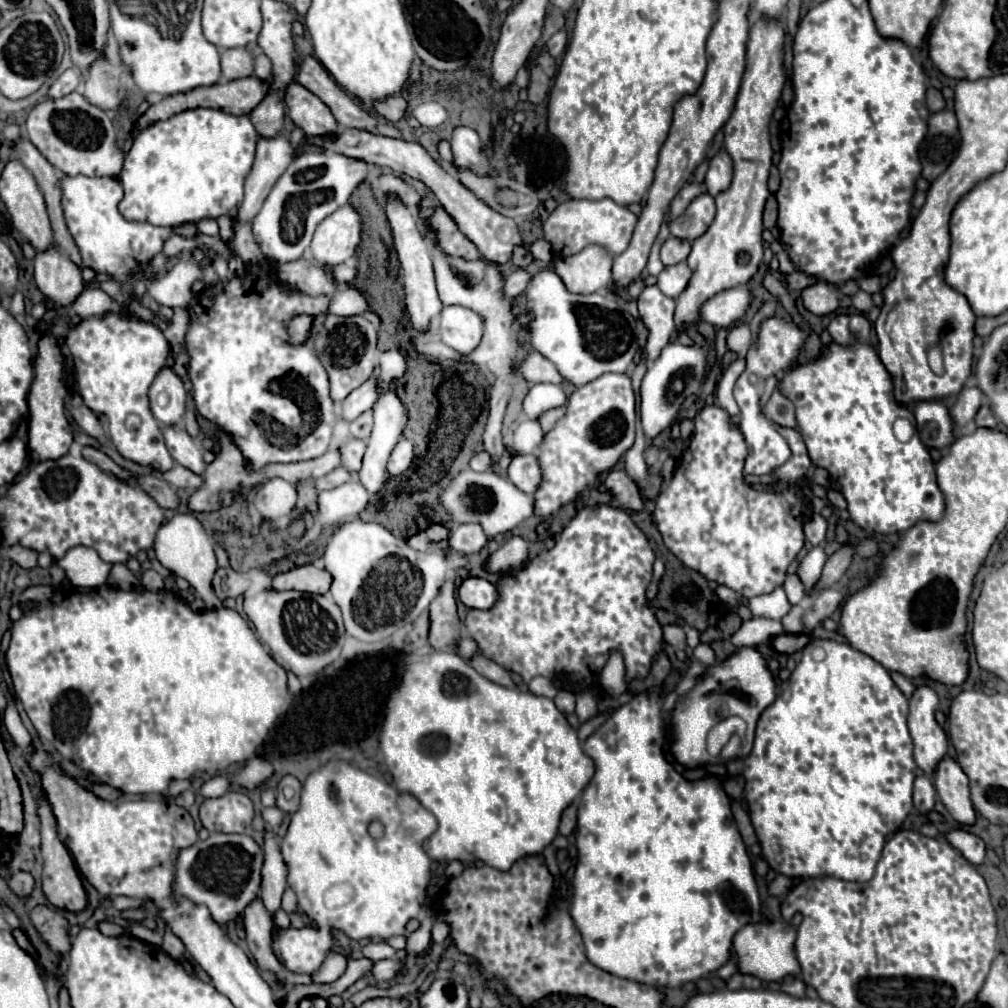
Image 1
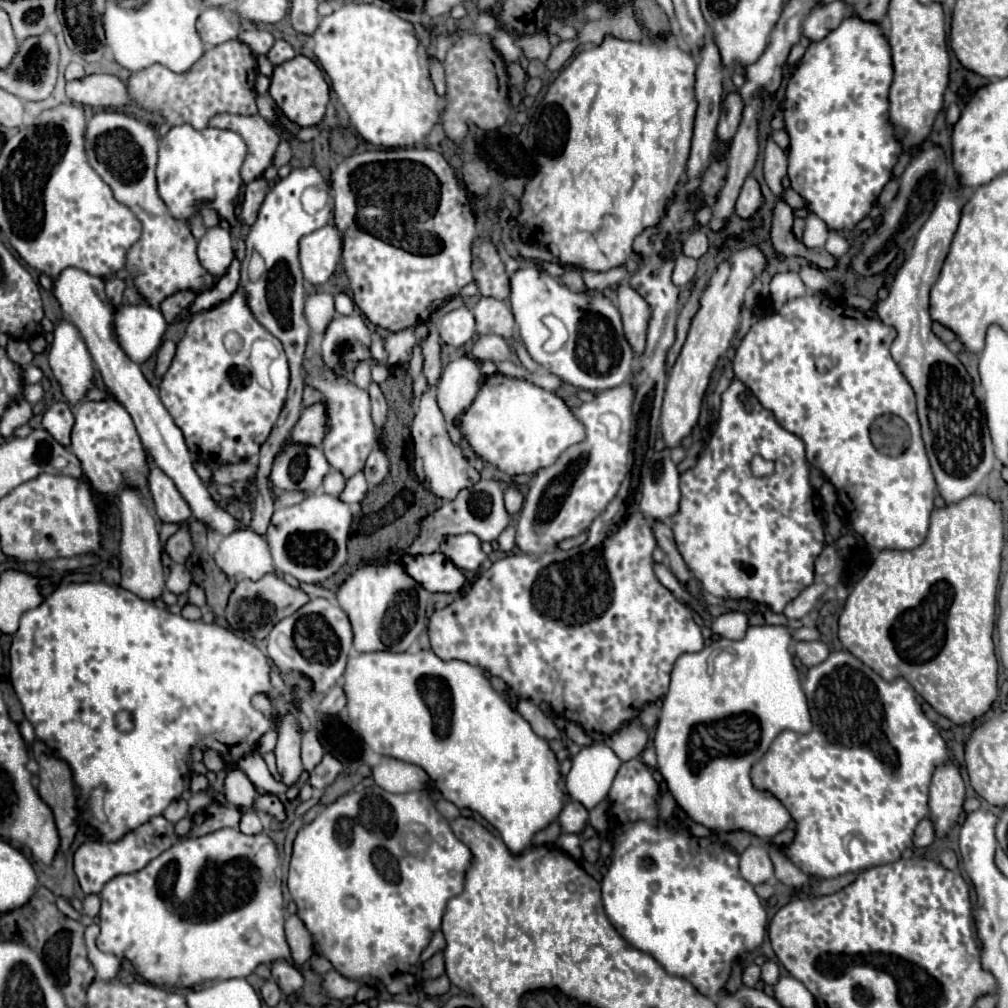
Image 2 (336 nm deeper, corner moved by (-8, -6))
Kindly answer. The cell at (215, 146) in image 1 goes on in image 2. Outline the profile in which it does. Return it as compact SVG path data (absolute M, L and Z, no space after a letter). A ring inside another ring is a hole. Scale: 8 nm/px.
M189 124L173 126L167 136L159 140L159 164L157 164L157 184L159 196L167 204L169 212L177 218L193 218L203 202L215 208L225 220L235 216L233 200L241 194L239 168L247 146L237 132L205 128L195 130Z

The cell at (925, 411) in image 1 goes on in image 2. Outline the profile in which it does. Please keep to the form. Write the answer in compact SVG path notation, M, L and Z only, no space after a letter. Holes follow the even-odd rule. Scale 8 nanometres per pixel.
M945 184L929 220L923 224L915 238L911 254L897 270L889 288L889 296L873 306L883 324L891 324L897 330L891 356L915 392L923 442L933 468L937 490L947 504L955 504L971 496L995 464L985 410L979 398L973 394L971 376L957 360L957 356L931 332L929 316L929 290L935 284L947 258L953 234L961 220L963 202L963 188L957 184Z

